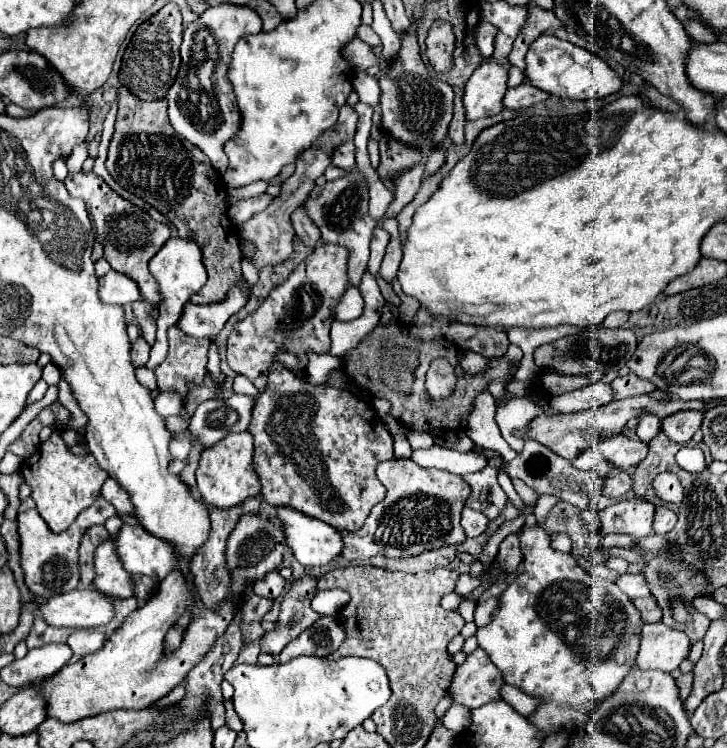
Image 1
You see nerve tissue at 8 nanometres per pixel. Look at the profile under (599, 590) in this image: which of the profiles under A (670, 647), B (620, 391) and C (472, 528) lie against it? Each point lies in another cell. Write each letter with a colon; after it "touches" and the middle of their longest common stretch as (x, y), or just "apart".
A: touches (639, 644)
B: apart
C: apart

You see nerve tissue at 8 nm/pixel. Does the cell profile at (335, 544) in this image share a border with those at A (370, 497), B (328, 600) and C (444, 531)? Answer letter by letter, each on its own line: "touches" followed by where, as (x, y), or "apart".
A: touches (310, 516)
B: apart
C: touches (343, 542)

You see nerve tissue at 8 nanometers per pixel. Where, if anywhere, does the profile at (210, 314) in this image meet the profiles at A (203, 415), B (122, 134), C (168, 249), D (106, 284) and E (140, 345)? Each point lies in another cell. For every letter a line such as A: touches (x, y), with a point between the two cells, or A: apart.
A: apart
B: touches (214, 302)
C: touches (182, 311)
D: apart
E: apart

